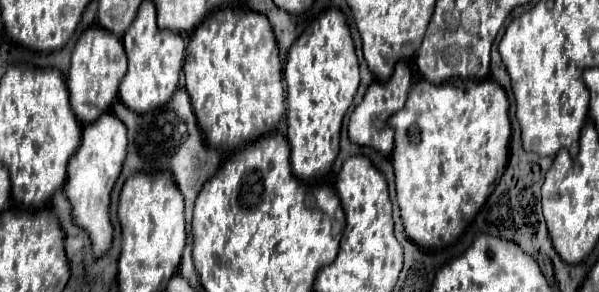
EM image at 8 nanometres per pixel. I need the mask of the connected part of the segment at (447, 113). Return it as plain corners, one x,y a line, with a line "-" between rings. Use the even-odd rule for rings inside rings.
422,79
410,89
404,109
392,117
392,127
396,129
392,165
396,173
396,199
404,221
404,231
418,247
440,249
454,243
496,189
508,161
508,107
508,97
496,81
476,83
454,79
434,85

